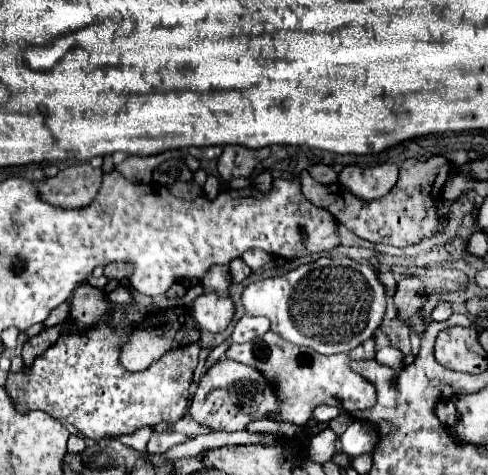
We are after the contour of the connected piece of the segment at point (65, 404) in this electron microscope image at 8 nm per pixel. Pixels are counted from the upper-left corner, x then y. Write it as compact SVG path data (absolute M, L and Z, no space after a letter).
M128 287L128 291L130 291L136 305L130 303L130 305L114 307L114 313L110 315L108 321L92 325L90 329L76 329L76 327L70 329L70 333L60 335L56 345L52 345L44 355L36 357L32 367L22 367L16 373L8 371L6 389L12 395L18 413L26 415L34 409L46 411L48 415L52 415L56 419L72 423L76 429L80 429L80 433L84 433L84 437L90 437L96 441L128 435L128 433L134 433L136 429L140 429L144 425L152 425L152 427L156 427L158 423L174 425L178 419L182 419L188 413L190 385L192 385L192 375L194 375L194 369L198 363L200 343L172 347L160 359L152 361L150 367L144 371L130 373L128 369L124 369L120 365L120 349L126 343L132 329L136 327L136 323L140 321L136 311L160 311L154 305L152 297L142 295L132 287Z

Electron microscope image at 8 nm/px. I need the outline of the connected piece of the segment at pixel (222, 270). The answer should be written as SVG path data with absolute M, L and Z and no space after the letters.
M212 265L212 269L202 277L206 291L226 291L230 285L230 271L226 265Z

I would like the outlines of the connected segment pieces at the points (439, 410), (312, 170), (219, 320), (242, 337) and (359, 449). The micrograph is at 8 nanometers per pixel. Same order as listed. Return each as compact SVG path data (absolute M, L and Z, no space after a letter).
M444 399L444 401L440 401L440 403L436 405L436 415L438 415L438 419L440 419L446 427L454 425L456 419L458 419L458 411L456 411L456 407L454 407L454 403L452 403L450 399Z
M322 163L308 167L308 173L310 173L316 181L320 181L320 183L334 183L334 181L338 181L338 175L334 173L334 169L330 169L328 165L322 165Z
M204 293L194 301L192 317L202 329L220 333L234 319L234 311L236 307L230 297L222 297L218 293Z
M244 315L236 327L234 327L234 333L232 333L232 341L234 343L248 343L256 337L262 337L266 331L270 329L270 321L266 317L250 317L250 315Z
M354 421L340 437L342 451L350 457L358 457L364 453L372 453L376 447L376 427L370 421Z

